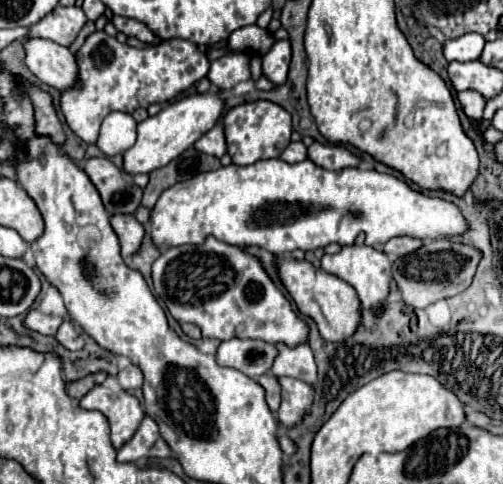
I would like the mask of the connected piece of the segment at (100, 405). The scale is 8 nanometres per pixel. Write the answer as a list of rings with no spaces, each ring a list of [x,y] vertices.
[[[95,386],[79,400],[79,406],[85,410],[97,410],[107,418],[111,428],[111,444],[115,450],[135,434],[145,416],[135,396],[125,390],[111,390],[107,386]]]

